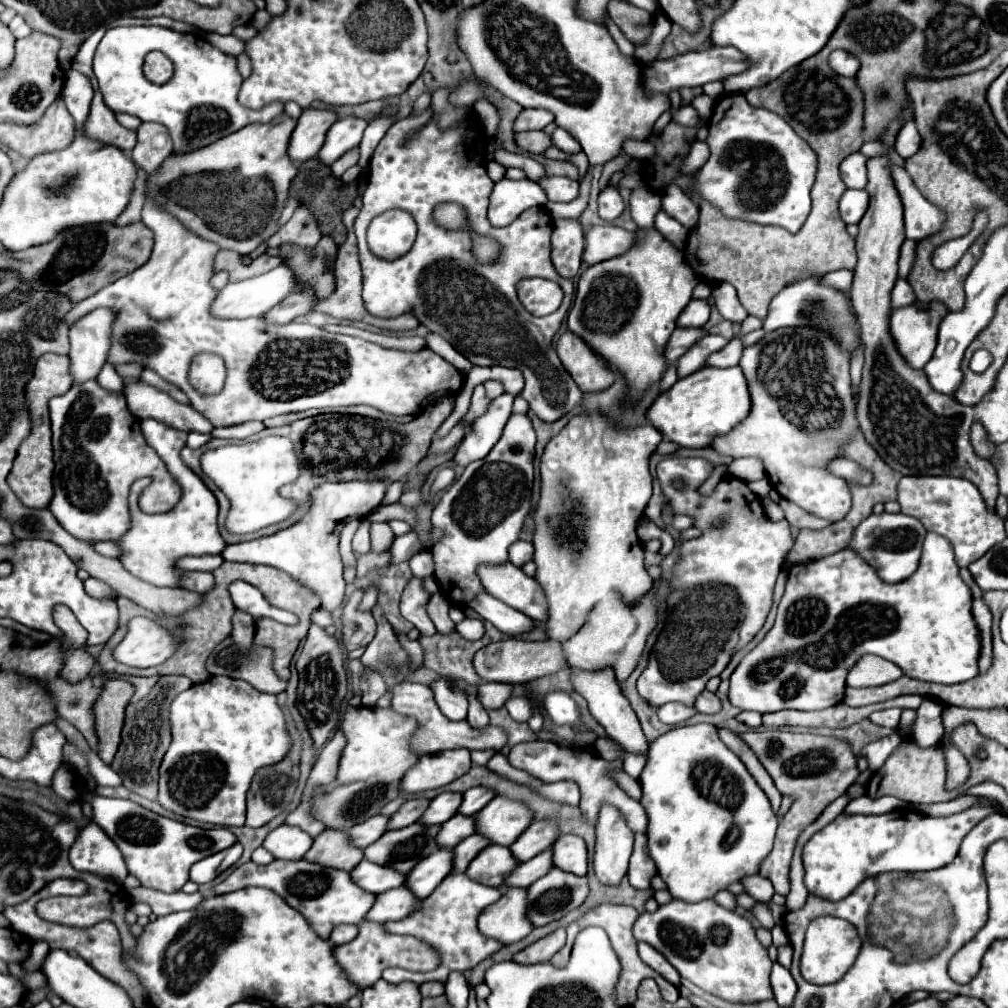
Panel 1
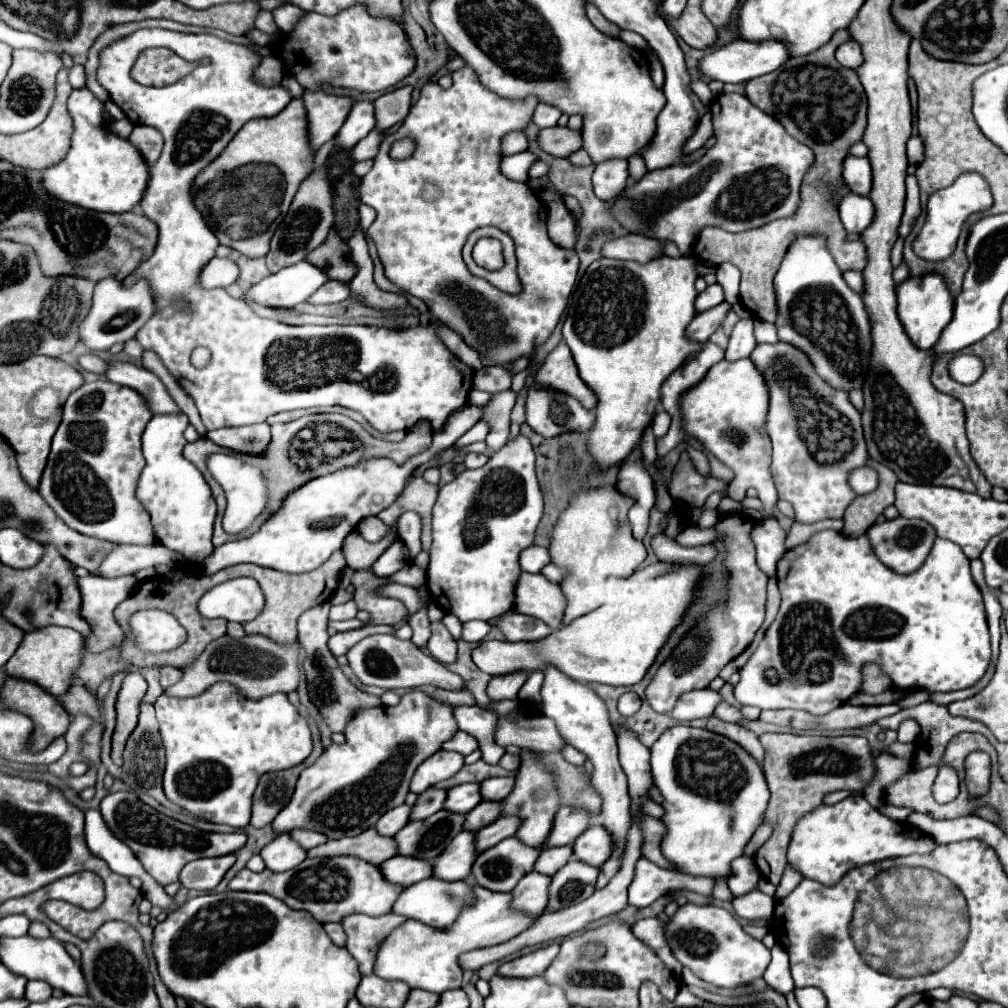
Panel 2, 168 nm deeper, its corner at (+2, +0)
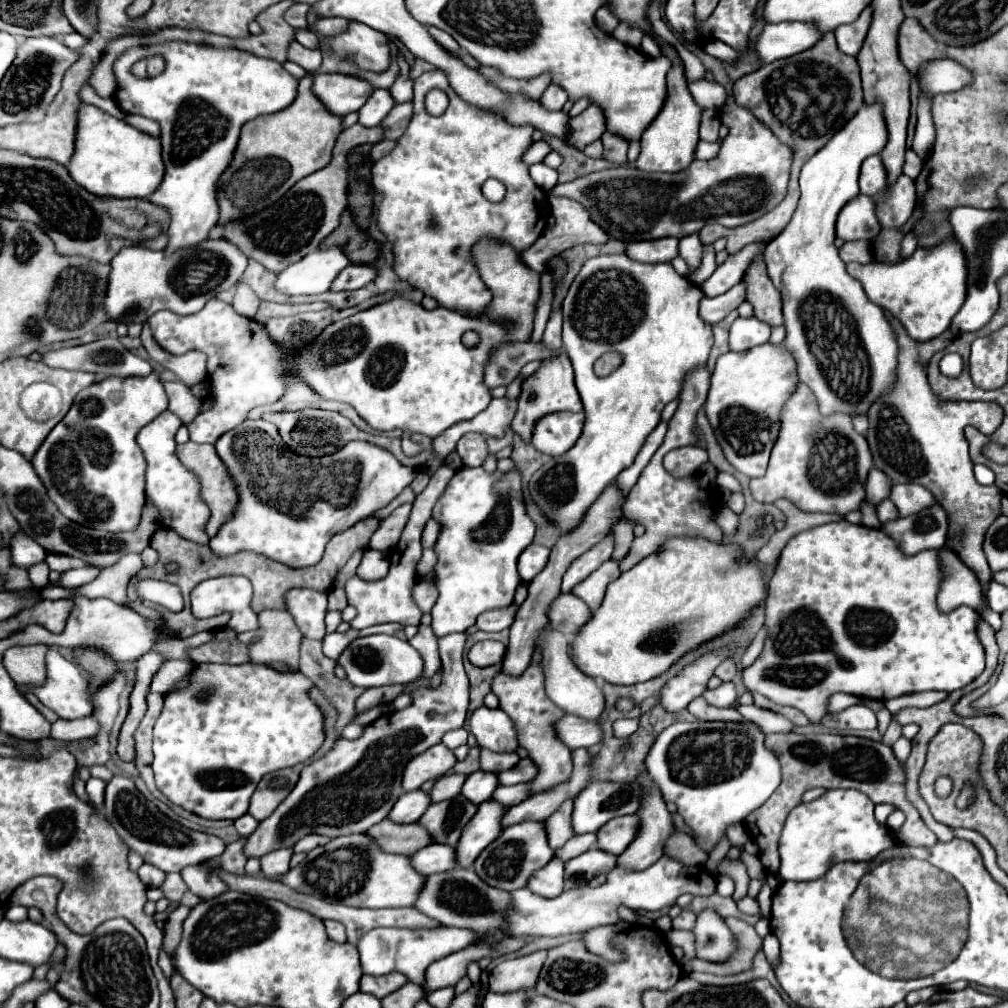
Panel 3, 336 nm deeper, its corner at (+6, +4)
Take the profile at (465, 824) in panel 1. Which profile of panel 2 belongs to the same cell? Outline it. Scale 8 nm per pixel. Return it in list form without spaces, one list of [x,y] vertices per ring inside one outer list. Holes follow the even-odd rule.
[[[482,801],[470,813],[466,813],[466,817],[464,817],[464,831],[476,833],[482,827],[490,825],[492,821],[496,821],[498,815],[500,815],[500,803],[498,801]]]

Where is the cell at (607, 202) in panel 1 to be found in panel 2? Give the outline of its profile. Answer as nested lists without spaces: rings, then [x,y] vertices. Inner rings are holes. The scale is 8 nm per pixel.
[[[612,159],[612,161],[604,161],[596,165],[592,183],[594,183],[594,193],[598,199],[612,201],[626,189],[626,183],[628,183],[626,167],[628,163],[624,159]]]

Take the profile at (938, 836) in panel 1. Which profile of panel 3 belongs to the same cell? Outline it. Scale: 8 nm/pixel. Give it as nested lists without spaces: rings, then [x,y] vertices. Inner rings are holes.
[[[828,789],[822,797],[794,807],[782,829],[780,877],[814,881],[840,861],[872,861],[884,849],[894,847],[894,835],[874,819],[874,803],[860,791]]]

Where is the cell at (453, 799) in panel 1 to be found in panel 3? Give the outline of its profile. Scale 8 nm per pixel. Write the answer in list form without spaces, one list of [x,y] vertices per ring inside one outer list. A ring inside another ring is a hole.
[[[486,771],[472,773],[462,787],[462,795],[468,801],[474,801],[476,805],[488,801],[492,797],[492,793],[496,791],[496,787],[500,785],[500,781],[496,781],[496,777],[498,777],[498,773],[486,773]]]

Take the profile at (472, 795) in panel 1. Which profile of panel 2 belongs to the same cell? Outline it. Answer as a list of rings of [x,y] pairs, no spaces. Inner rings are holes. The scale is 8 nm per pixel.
[[[496,777],[480,783],[480,797],[482,801],[502,801],[514,787],[512,777]]]

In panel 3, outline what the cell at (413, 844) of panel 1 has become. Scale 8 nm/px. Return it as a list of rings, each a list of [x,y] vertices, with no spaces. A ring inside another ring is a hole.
[[[458,795],[448,801],[432,803],[418,823],[430,831],[436,843],[456,845],[464,825],[474,817],[476,809],[478,807],[472,801]]]

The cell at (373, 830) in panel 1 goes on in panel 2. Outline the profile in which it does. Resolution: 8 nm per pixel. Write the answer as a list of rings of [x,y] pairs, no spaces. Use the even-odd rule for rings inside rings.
[[[398,805],[398,807],[390,809],[388,813],[384,813],[374,827],[384,837],[392,837],[408,823],[408,815],[410,815],[410,807],[408,805]]]

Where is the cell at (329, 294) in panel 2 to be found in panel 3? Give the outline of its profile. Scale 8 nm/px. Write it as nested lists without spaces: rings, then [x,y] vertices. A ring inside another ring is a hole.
[[[348,265],[340,277],[332,283],[332,291],[352,291],[368,285],[376,279],[376,267],[374,265]]]

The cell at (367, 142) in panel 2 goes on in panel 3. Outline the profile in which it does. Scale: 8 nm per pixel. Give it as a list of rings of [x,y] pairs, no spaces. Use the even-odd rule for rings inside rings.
[[[400,103],[396,105],[388,117],[382,121],[382,127],[386,129],[386,139],[400,139],[412,119],[412,103]]]

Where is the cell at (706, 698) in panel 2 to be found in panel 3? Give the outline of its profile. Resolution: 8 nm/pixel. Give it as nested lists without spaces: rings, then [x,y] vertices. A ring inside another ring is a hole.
[[[722,683],[720,687],[716,687],[712,691],[706,691],[702,697],[714,707],[730,707],[730,705],[734,705],[738,693],[736,693],[734,683]]]

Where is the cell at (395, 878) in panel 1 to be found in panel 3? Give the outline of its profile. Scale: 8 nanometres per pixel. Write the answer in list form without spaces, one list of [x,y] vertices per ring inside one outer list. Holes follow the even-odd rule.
[[[428,845],[420,849],[416,855],[412,855],[412,865],[418,873],[444,873],[448,869],[458,867],[456,863],[456,849],[448,845]]]

